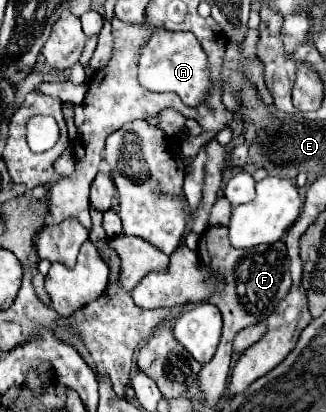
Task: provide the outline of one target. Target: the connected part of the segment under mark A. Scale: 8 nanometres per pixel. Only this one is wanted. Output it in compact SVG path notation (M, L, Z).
M154 29L140 47L140 59L138 59L138 83L146 87L148 91L172 91L180 95L182 101L188 105L198 105L204 101L212 81L208 77L208 61L206 53L202 51L198 39L192 33L186 31L166 31L166 29Z

